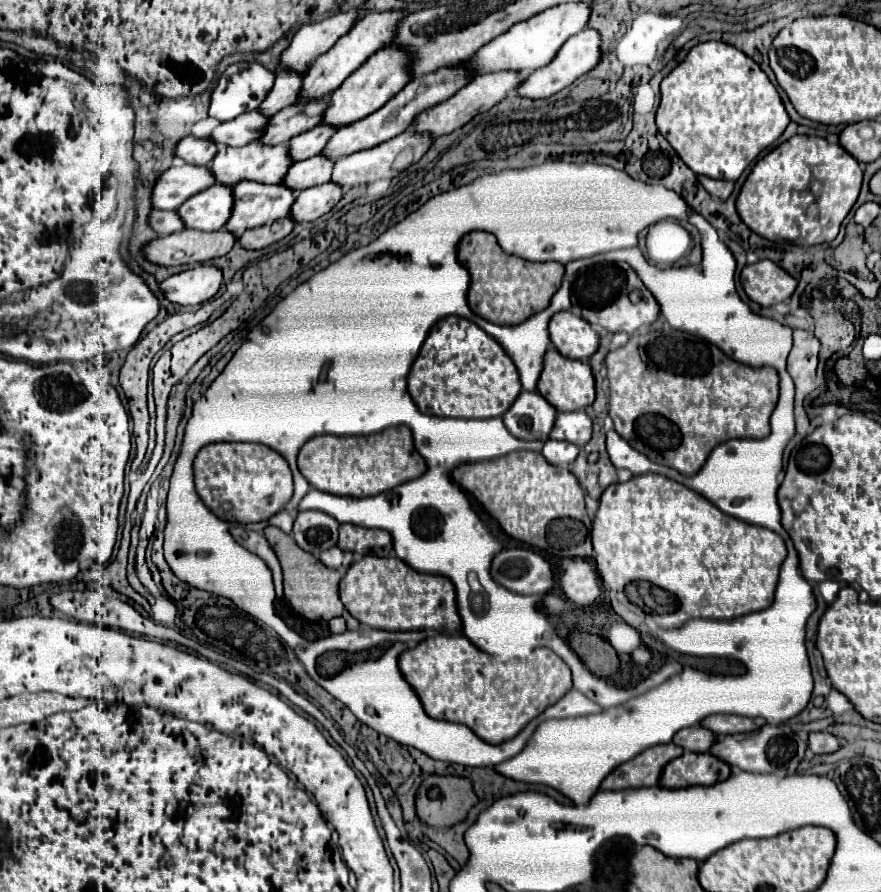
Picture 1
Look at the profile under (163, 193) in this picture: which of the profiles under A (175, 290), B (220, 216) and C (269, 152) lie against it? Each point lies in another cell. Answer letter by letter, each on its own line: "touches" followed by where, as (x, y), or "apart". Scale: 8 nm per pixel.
A: apart
B: touches (193, 195)
C: touches (211, 175)

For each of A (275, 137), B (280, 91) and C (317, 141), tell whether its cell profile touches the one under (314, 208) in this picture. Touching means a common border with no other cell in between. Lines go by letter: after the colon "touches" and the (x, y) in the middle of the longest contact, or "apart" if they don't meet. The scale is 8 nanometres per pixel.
A: apart
B: apart
C: apart

